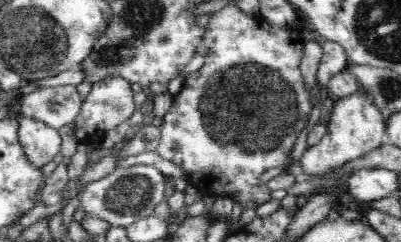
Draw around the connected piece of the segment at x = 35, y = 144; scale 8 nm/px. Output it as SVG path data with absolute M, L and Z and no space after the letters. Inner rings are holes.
M20 117L18 123L19 141L31 164L41 168L60 153L62 137L55 128L33 118Z

